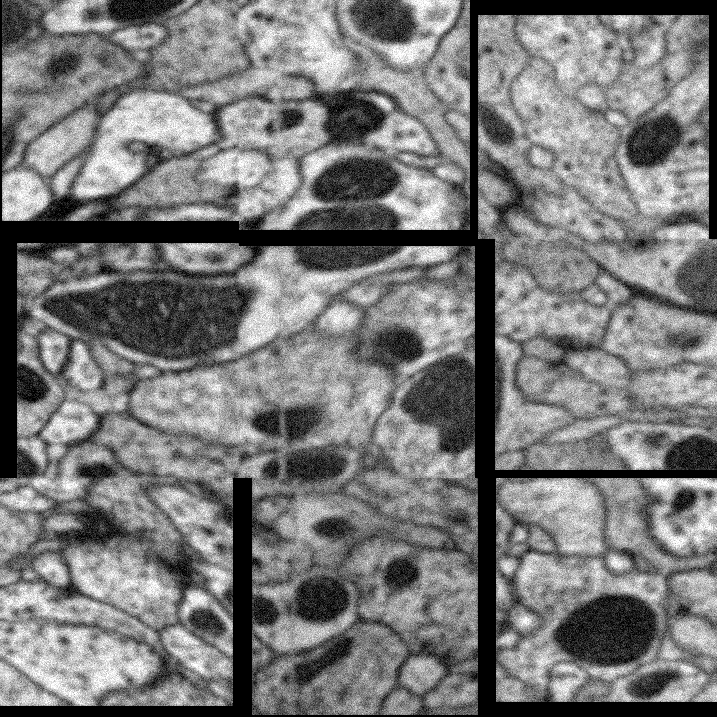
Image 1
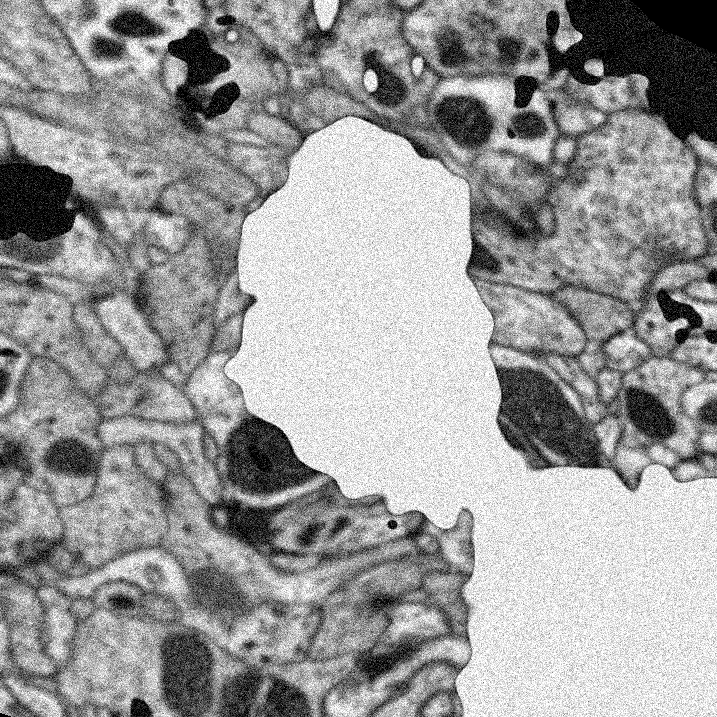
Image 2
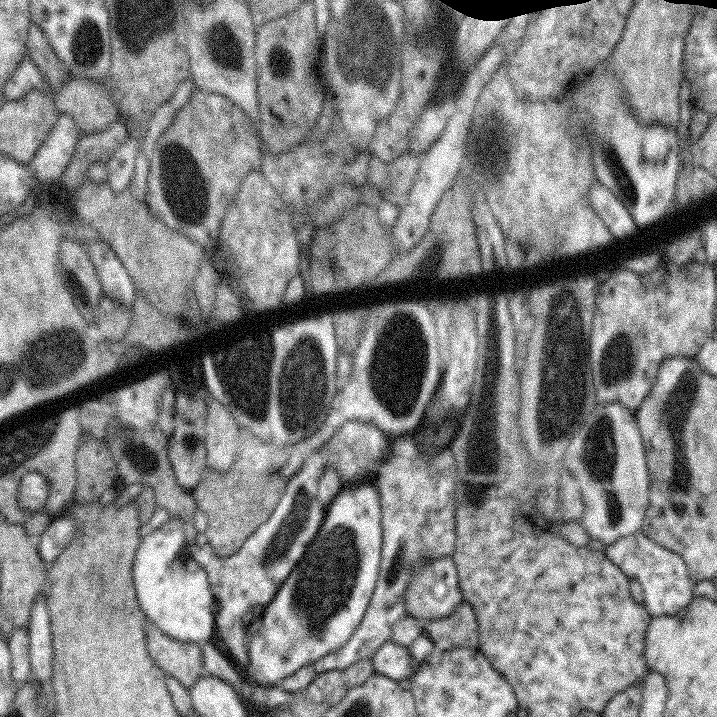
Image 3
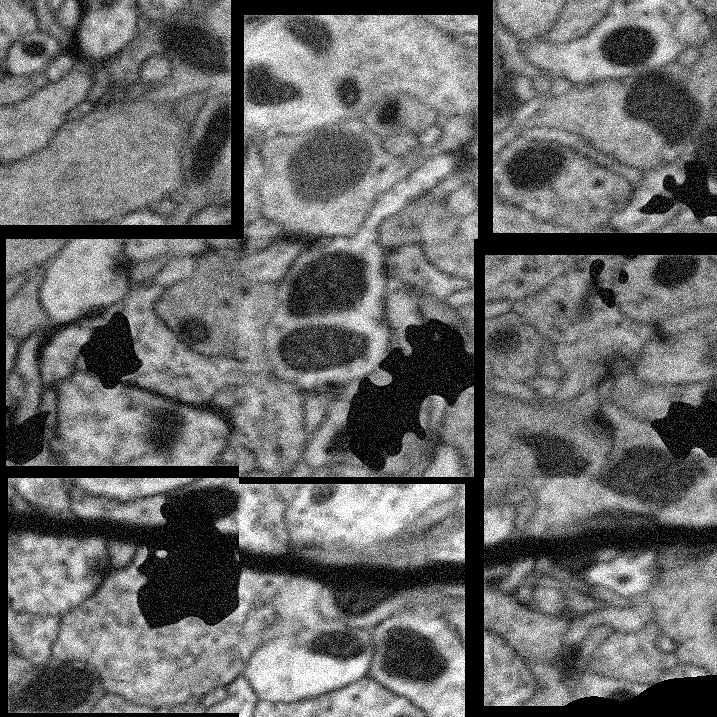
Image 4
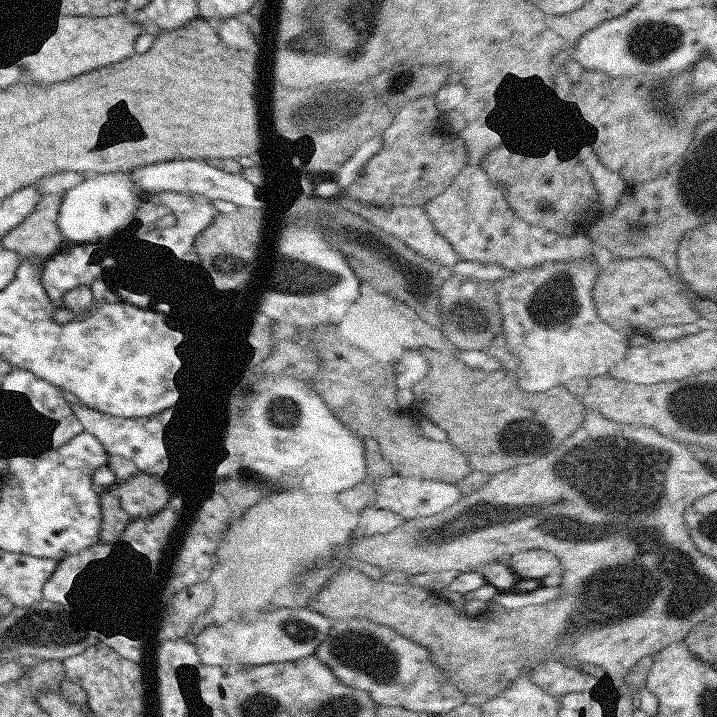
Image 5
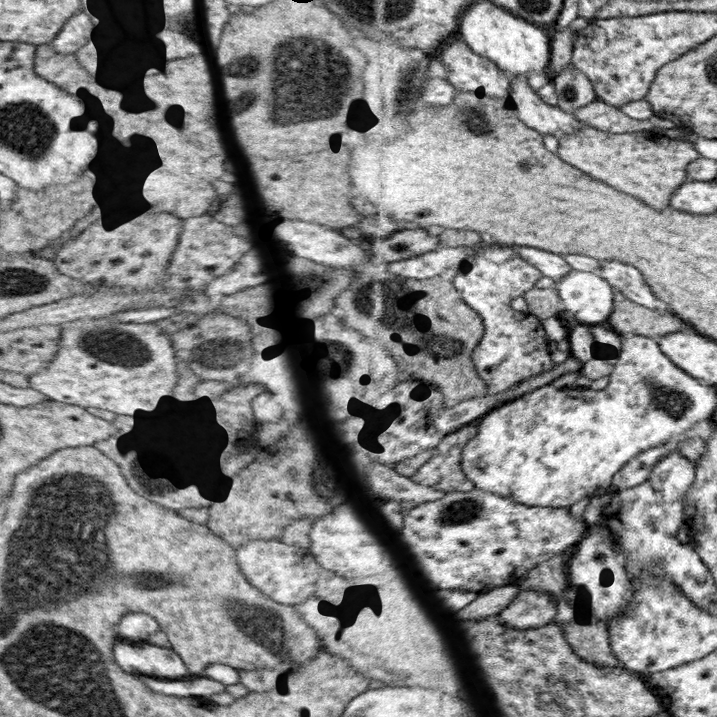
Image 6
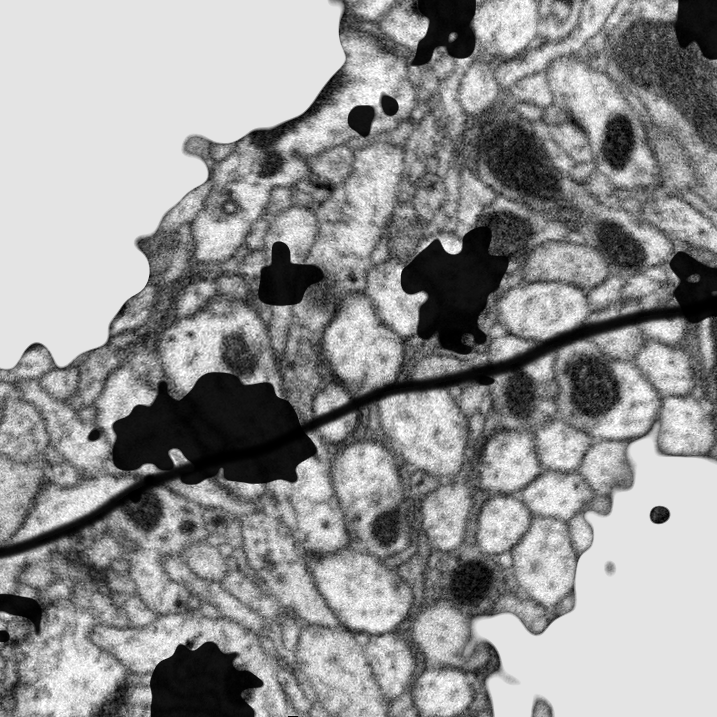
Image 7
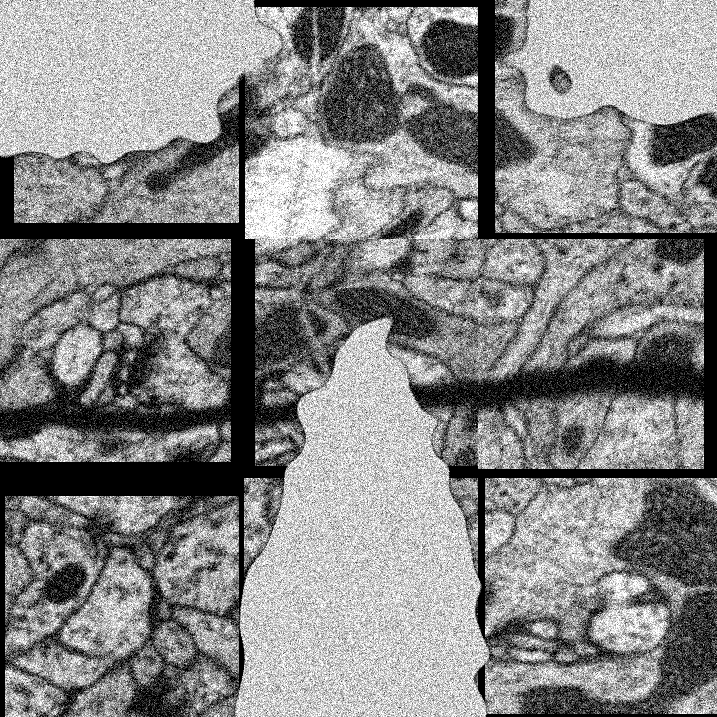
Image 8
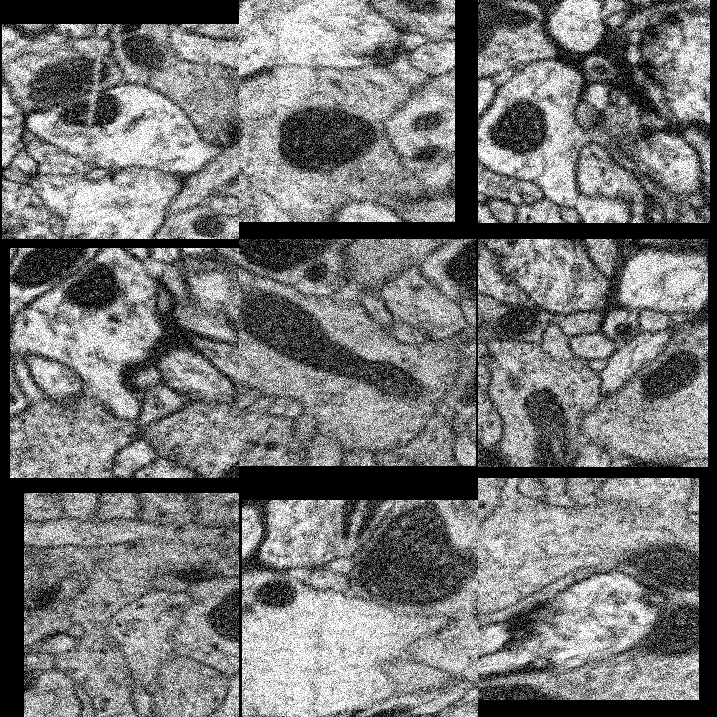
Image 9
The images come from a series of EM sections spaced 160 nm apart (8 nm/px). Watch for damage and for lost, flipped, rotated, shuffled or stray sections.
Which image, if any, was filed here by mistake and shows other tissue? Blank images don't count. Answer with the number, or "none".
7

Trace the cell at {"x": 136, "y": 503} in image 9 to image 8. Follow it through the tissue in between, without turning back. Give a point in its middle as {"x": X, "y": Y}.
{"x": 519, "y": 260}

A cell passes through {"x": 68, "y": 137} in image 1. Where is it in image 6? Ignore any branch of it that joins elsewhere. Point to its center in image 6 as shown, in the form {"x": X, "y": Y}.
{"x": 630, "y": 319}

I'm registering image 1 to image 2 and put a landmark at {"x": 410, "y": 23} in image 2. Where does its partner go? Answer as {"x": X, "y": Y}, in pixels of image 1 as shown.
{"x": 402, "y": 658}

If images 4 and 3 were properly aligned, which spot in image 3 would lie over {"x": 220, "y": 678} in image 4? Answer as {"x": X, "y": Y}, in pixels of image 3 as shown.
{"x": 623, "y": 592}

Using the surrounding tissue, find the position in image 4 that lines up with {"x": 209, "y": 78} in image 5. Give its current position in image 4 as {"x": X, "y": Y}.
{"x": 144, "y": 119}

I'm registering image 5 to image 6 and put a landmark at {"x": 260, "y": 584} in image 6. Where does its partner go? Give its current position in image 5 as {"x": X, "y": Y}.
{"x": 412, "y": 510}

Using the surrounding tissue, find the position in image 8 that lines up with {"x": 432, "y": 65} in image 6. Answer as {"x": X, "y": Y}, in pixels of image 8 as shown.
{"x": 275, "y": 90}

